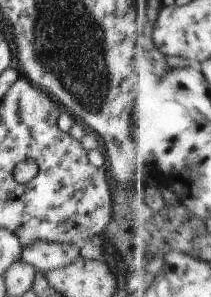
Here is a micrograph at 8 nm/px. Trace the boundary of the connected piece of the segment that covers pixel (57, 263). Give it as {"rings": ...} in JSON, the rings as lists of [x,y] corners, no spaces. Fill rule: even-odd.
{"rings":[[[38,241],[23,248],[21,259],[32,265],[36,272],[47,272],[76,261],[81,256],[80,250],[77,244]]]}

